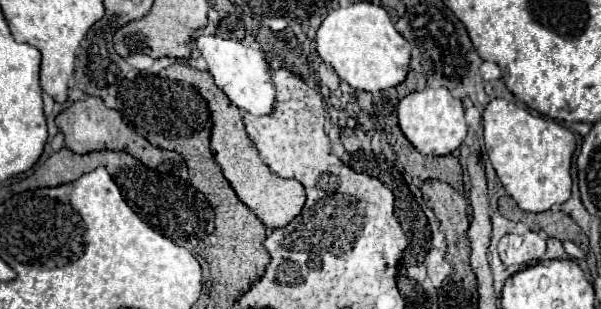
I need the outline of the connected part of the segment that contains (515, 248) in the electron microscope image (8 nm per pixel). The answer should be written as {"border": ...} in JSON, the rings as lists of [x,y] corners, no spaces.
{"border":[[[536,231],[508,233],[498,243],[498,253],[504,265],[528,265],[542,259],[546,253],[546,239]]]}

